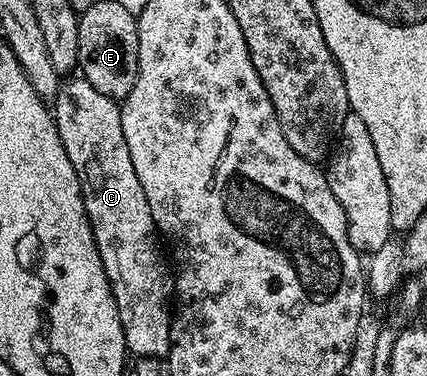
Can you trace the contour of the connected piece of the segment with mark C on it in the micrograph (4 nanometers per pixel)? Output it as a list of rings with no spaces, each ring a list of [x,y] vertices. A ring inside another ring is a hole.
[[[80,75],[69,80],[51,103],[53,122],[57,124],[63,151],[67,151],[67,159],[71,159],[81,181],[93,238],[119,307],[126,350],[133,357],[168,358],[169,328],[173,322],[171,269],[168,264],[161,265],[151,206],[135,176],[127,139],[123,139],[120,104],[95,91]]]

